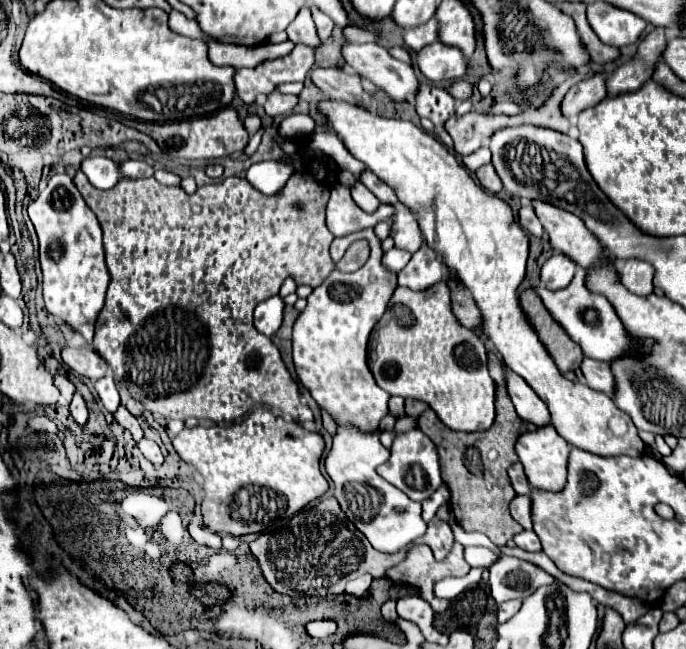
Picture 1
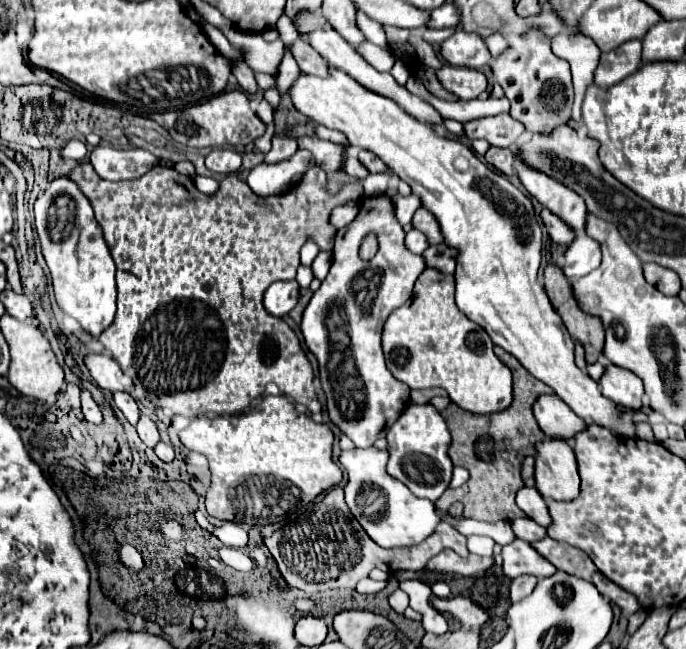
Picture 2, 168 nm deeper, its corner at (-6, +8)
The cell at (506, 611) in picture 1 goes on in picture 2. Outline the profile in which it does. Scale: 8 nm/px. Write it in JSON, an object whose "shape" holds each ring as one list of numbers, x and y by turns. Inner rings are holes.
{"shape":[[519,576,511,582,511,600,513,602,519,602,523,600,525,596,529,596,533,592,537,584,537,578,535,576]]}

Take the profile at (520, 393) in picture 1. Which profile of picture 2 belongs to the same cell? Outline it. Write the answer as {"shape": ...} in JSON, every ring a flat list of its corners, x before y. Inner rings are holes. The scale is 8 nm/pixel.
{"shape":[[555,394,539,396,539,400,533,404,533,412,539,422,539,428,547,438,571,442,575,434,587,430,589,426,583,418,575,416,575,412,571,412,571,408]]}

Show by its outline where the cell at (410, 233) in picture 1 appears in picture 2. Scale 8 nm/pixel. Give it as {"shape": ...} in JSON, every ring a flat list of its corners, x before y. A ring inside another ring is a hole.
{"shape":[[417,210,413,216,413,226,417,230,421,230,423,234,427,234,431,244,439,244,443,242,443,234,439,232,439,222,435,220,435,216,431,216,431,212,427,210]]}

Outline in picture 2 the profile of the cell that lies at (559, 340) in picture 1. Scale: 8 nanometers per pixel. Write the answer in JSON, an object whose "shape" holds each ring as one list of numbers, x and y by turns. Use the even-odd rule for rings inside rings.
{"shape":[[549,264,545,268,545,288,553,308,561,316,571,338,579,340,585,346,587,364,597,362,605,344,605,332,601,320,595,316,587,316,587,312,579,308,571,292,571,284,559,266]]}

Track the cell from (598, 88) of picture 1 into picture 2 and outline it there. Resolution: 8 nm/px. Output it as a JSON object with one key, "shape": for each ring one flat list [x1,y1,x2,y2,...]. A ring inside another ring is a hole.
{"shape":[[629,40,619,48,601,54,599,66,595,70,595,84,609,88,611,84,621,82,641,66,641,42]]}

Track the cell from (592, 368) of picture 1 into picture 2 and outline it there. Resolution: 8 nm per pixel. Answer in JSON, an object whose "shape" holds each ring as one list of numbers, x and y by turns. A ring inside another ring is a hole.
{"shape":[[609,366,607,372,601,378,601,392,603,396,607,396,609,400,631,408,631,410,641,410,643,408,643,384,637,376,633,376,633,372,627,372,625,368,619,366]]}

